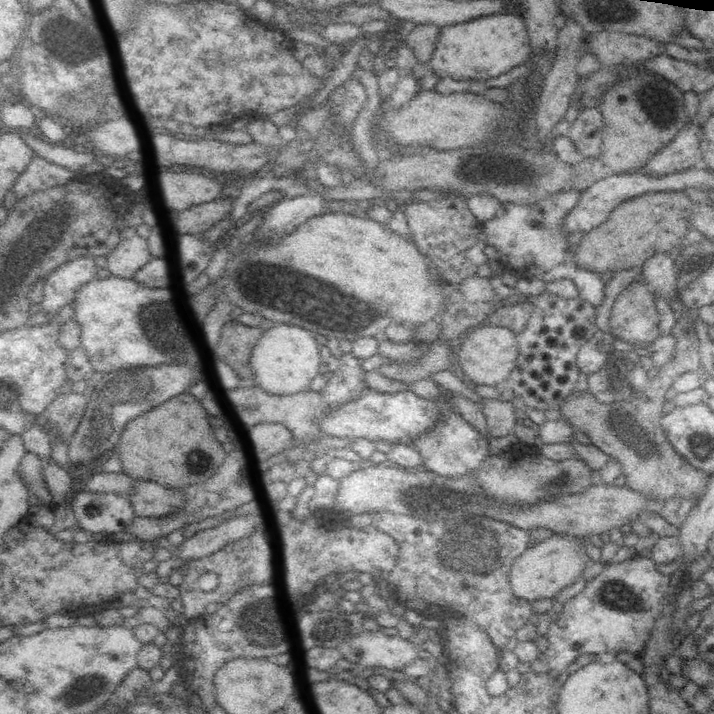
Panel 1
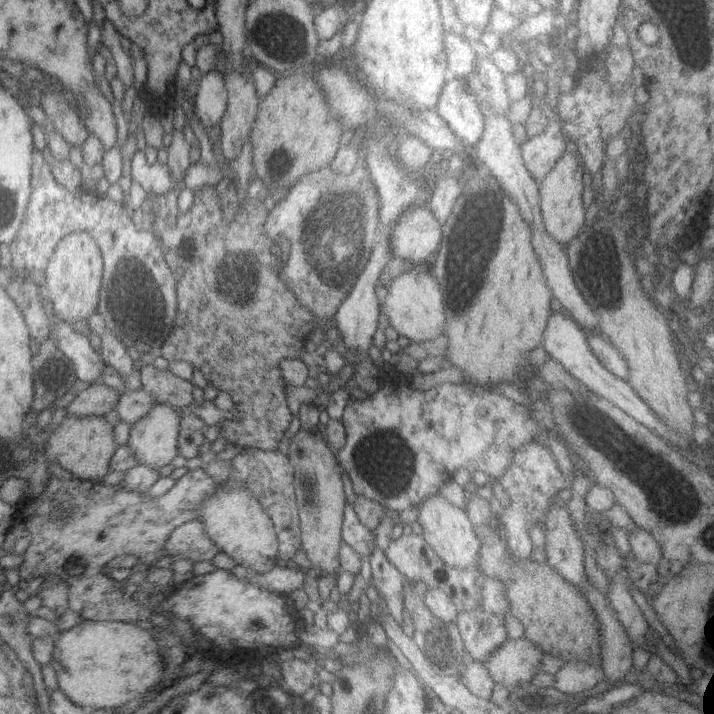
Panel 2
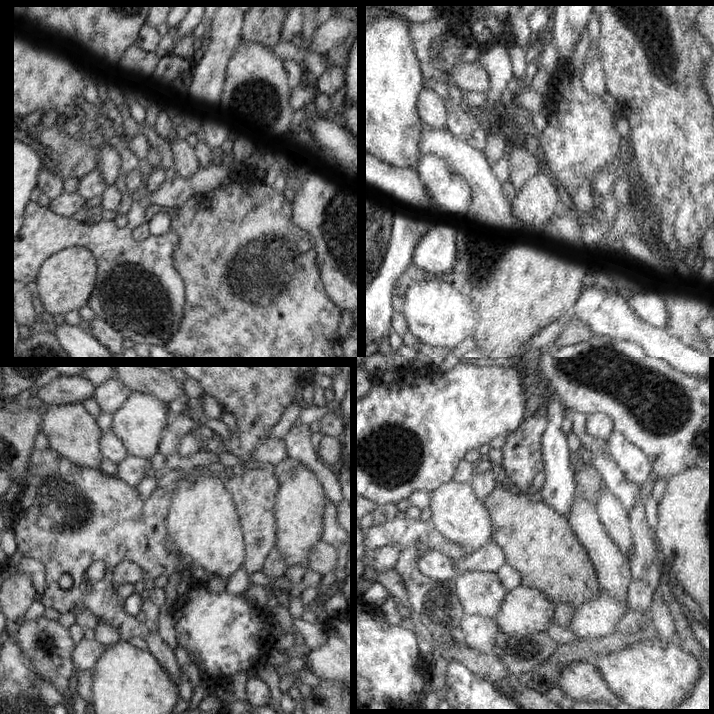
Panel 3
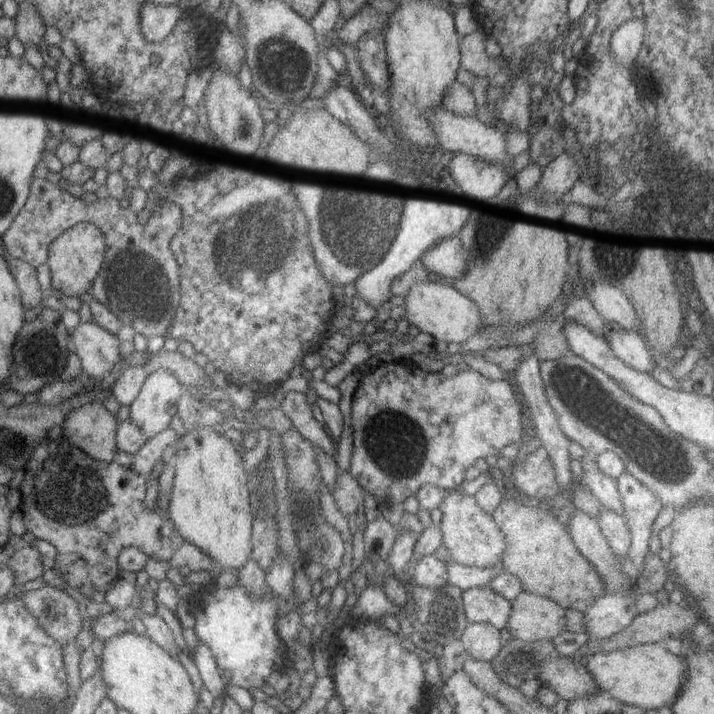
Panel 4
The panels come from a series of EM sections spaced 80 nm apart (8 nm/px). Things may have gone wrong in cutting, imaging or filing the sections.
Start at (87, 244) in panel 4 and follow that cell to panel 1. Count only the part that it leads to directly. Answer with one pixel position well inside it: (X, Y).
(250, 688)

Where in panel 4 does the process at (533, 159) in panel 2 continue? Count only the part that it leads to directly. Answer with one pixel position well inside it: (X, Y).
(559, 177)

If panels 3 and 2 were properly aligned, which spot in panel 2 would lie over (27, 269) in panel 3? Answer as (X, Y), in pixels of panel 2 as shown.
(40, 256)

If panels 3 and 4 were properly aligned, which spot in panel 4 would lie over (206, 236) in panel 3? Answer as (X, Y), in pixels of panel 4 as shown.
(202, 214)

